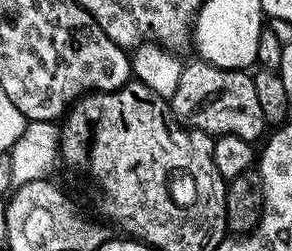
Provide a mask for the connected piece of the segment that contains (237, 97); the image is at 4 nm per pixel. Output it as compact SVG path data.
M204 61L196 62L186 62L182 66L181 80L171 97L171 110L178 123L214 137L237 135L240 139L260 140L266 134L267 124L259 109L252 74L241 69L232 71L216 67Z

